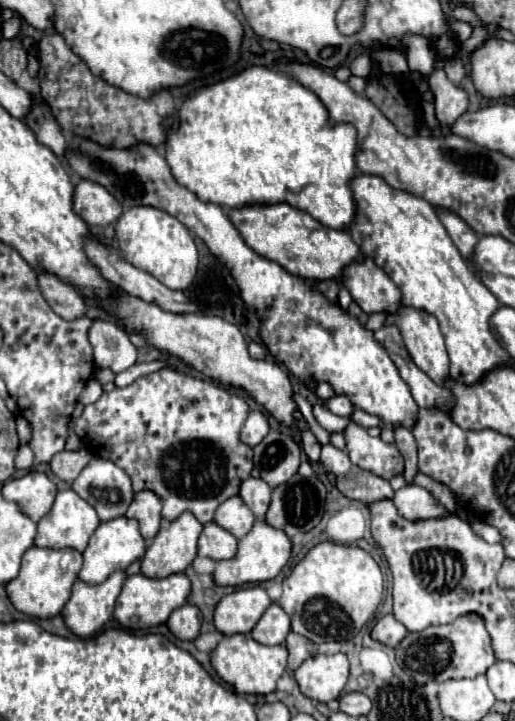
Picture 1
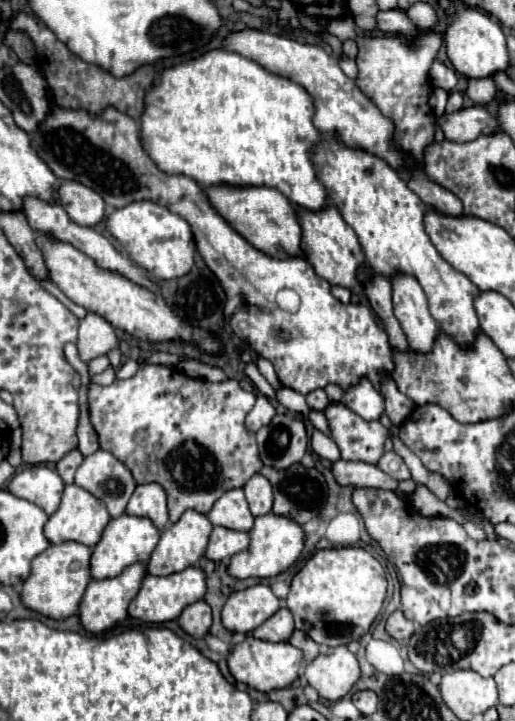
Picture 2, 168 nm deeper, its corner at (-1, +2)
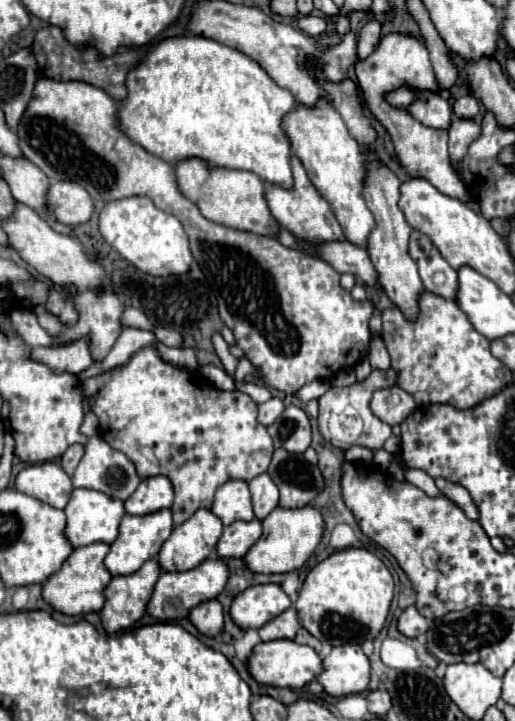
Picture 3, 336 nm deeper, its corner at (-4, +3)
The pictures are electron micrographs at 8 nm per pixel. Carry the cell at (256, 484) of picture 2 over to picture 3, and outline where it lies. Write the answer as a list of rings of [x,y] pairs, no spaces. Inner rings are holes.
[[[267,473],[249,481],[249,491],[253,499],[253,511],[257,519],[265,519],[279,505],[277,485],[271,481]]]

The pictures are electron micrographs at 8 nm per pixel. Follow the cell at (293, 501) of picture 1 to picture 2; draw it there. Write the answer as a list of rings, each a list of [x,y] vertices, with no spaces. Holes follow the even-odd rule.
[[[302,464],[290,466],[288,470],[272,470],[270,466],[262,468],[262,474],[270,480],[274,488],[274,514],[292,518],[298,524],[306,524],[308,520],[316,518],[326,502],[326,480],[316,468],[304,468]]]

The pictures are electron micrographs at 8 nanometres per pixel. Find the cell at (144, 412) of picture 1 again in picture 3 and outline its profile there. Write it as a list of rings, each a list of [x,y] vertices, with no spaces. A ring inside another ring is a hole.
[[[145,347],[145,349],[139,349],[123,367],[119,369],[113,369],[101,377],[95,377],[95,379],[87,379],[83,381],[83,393],[89,397],[91,401],[91,411],[97,415],[99,419],[99,435],[117,451],[123,451],[131,461],[133,465],[137,467],[137,475],[141,479],[147,479],[147,477],[157,477],[157,475],[165,475],[169,477],[169,481],[173,483],[173,489],[175,489],[175,501],[173,501],[173,507],[171,507],[171,513],[173,513],[173,521],[175,523],[183,523],[187,517],[191,517],[197,509],[211,509],[211,503],[213,503],[213,495],[215,495],[215,489],[227,481],[233,481],[233,479],[243,479],[243,481],[251,481],[253,477],[261,475],[267,471],[269,463],[271,463],[271,457],[273,457],[273,445],[271,445],[271,437],[267,433],[267,429],[257,423],[257,403],[247,395],[247,393],[241,393],[241,391],[221,391],[221,389],[215,389],[211,387],[209,383],[205,381],[197,381],[193,385],[193,375],[185,369],[179,369],[171,363],[165,363],[163,359],[157,357],[155,353],[157,349],[155,347]]]

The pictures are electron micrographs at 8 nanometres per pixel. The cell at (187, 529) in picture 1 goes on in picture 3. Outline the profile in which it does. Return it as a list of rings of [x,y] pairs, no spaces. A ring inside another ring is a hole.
[[[199,509],[187,521],[177,525],[163,543],[157,561],[163,571],[189,571],[209,557],[221,537],[223,525],[209,511]]]

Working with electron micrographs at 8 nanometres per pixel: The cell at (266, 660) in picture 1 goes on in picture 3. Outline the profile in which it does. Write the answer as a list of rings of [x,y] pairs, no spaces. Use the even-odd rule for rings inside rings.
[[[279,639],[279,641],[267,641],[267,643],[257,643],[249,655],[247,661],[247,671],[249,675],[263,685],[273,685],[273,687],[289,687],[289,689],[301,689],[309,681],[313,681],[321,673],[321,657],[309,647],[309,645],[299,645],[291,639]]]

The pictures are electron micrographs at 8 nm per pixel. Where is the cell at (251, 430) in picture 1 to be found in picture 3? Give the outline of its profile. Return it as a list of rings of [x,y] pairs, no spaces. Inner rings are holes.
[[[273,397],[273,399],[259,405],[259,417],[257,419],[261,425],[271,425],[283,413],[283,409],[285,409],[283,401],[279,397]]]

